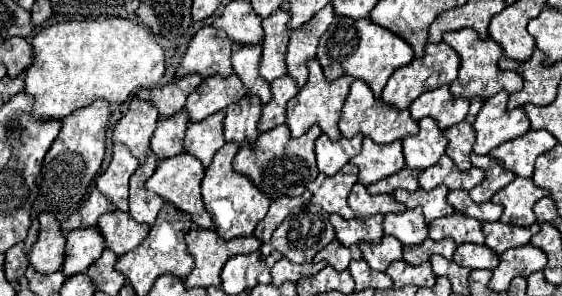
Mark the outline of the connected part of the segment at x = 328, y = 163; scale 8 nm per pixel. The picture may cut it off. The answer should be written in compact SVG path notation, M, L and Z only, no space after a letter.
M321 134L317 138L317 166L319 166L319 172L323 172L325 176L333 176L337 174L359 150L361 150L361 142L363 142L363 136L355 136L355 138L339 138L337 142L329 140L329 136Z

